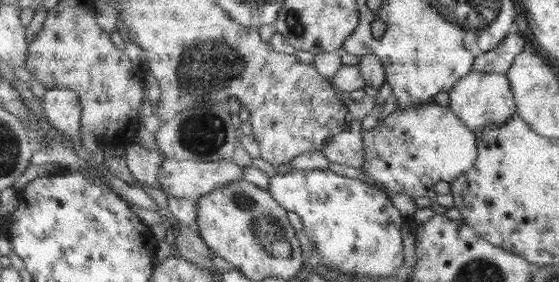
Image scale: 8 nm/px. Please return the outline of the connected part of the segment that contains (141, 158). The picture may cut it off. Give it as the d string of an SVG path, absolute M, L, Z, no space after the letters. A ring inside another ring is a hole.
M131 143L126 147L124 159L130 173L137 180L163 190L163 184L159 182L161 165L164 162L163 155L155 150L145 149L137 143Z

